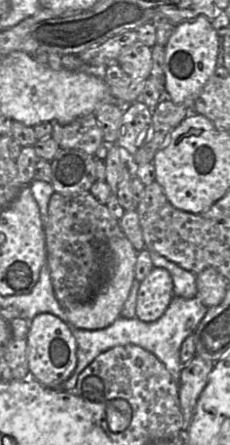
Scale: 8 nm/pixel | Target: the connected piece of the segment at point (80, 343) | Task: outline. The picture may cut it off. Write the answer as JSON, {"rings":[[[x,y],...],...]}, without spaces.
{"rings":[[[173,296],[165,313],[156,321],[144,322],[137,317],[128,319],[118,317],[108,327],[97,330],[85,330],[68,323],[77,342],[77,366],[72,375],[60,385],[46,385],[57,391],[72,390],[76,387],[80,373],[102,352],[119,345],[137,345],[153,353],[166,367],[172,379],[177,383],[184,365],[180,361],[182,342],[197,329],[208,308],[197,298]]]}

